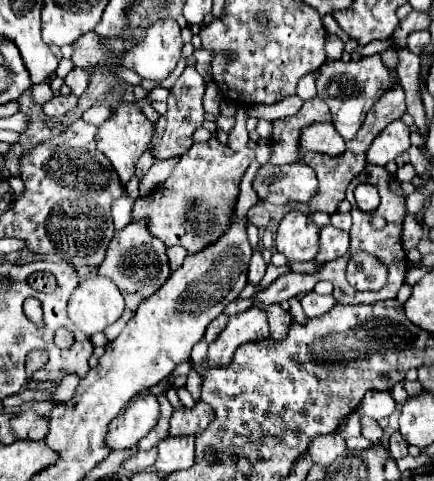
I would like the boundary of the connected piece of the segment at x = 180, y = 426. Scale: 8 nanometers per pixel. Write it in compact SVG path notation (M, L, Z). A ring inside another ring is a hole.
M197 401L191 409L179 407L173 411L169 435L199 435L207 429L211 419L213 419L213 409L203 401Z

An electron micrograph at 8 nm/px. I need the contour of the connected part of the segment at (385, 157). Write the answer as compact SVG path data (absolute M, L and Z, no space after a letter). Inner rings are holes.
M395 119L393 123L389 123L367 149L367 161L381 167L387 165L389 161L395 161L411 147L409 133L411 133L409 127L401 119Z

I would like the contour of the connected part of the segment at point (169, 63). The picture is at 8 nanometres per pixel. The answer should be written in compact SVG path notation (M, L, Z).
M157 19L147 27L145 39L119 61L123 67L137 71L143 79L167 79L181 57L183 41L175 19Z

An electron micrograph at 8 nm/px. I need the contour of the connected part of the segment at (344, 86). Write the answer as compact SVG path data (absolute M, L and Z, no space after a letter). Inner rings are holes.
M379 55L361 57L359 61L349 61L349 63L343 63L343 61L323 63L319 83L317 83L319 97L329 105L331 115L333 115L333 123L337 125L337 131L341 133L341 137L345 141L351 139L351 135L355 135L355 131L361 127L367 111L391 87L393 75L395 75L395 71L387 69ZM345 103L347 103L347 109L343 109Z

